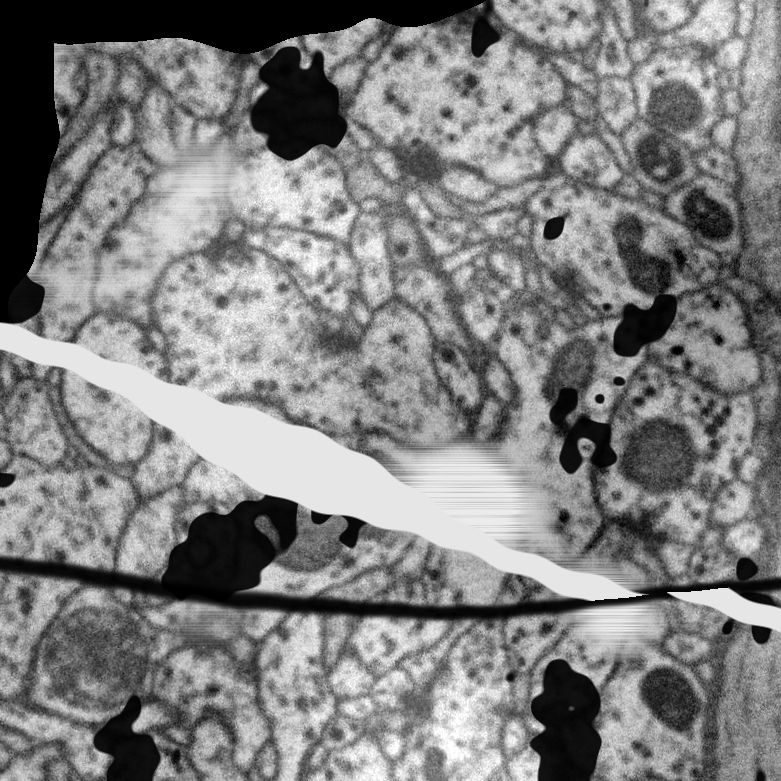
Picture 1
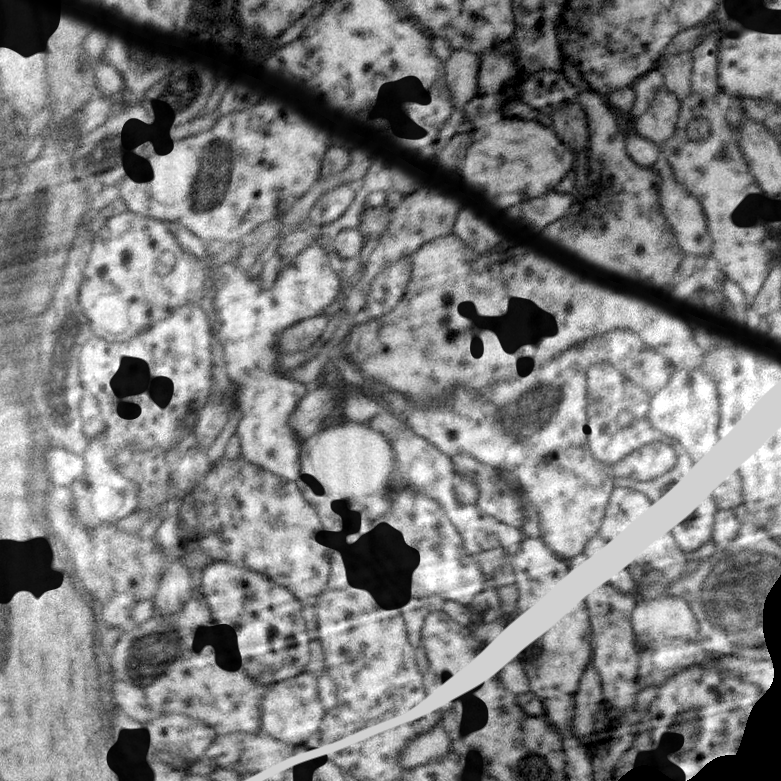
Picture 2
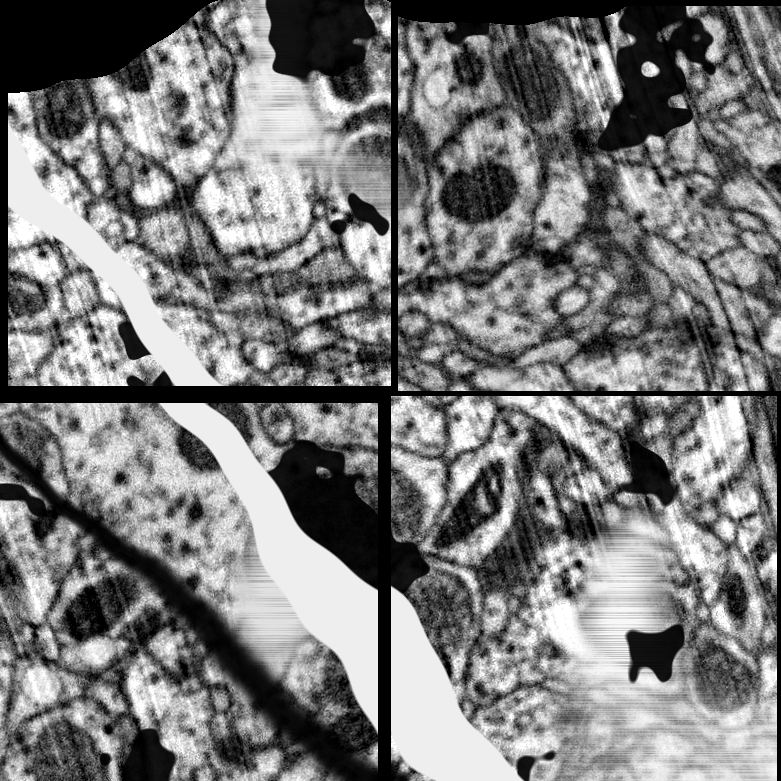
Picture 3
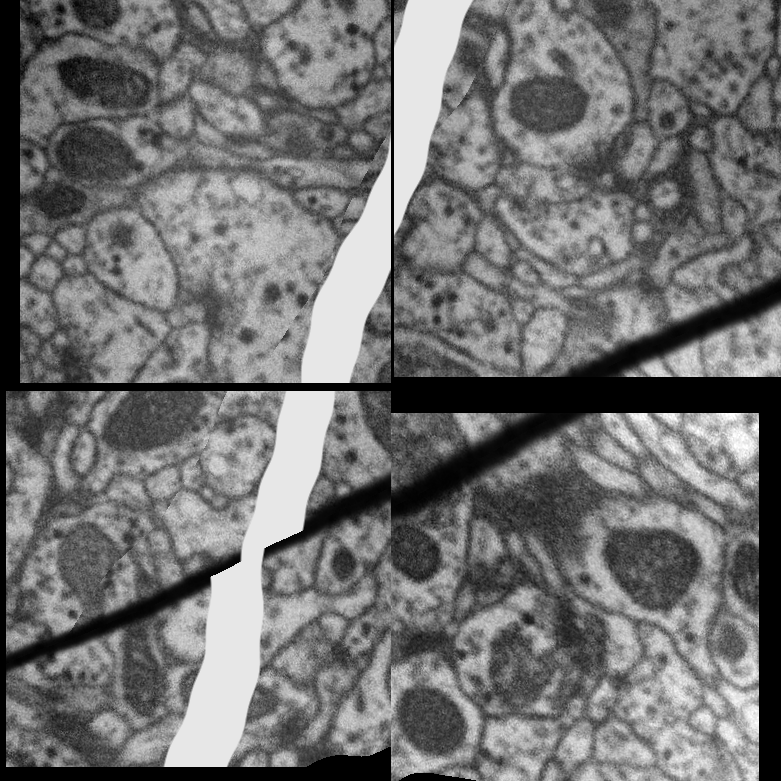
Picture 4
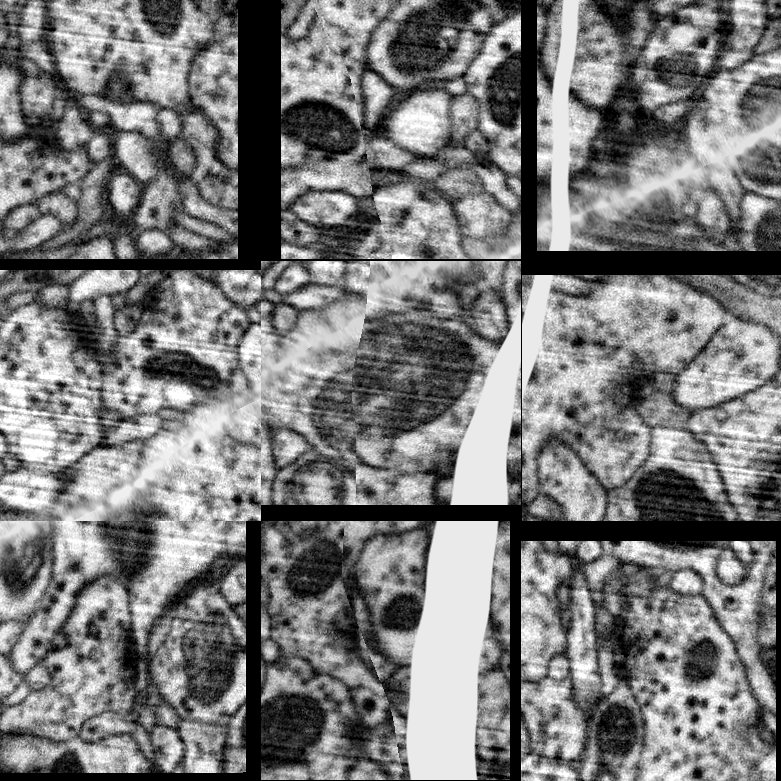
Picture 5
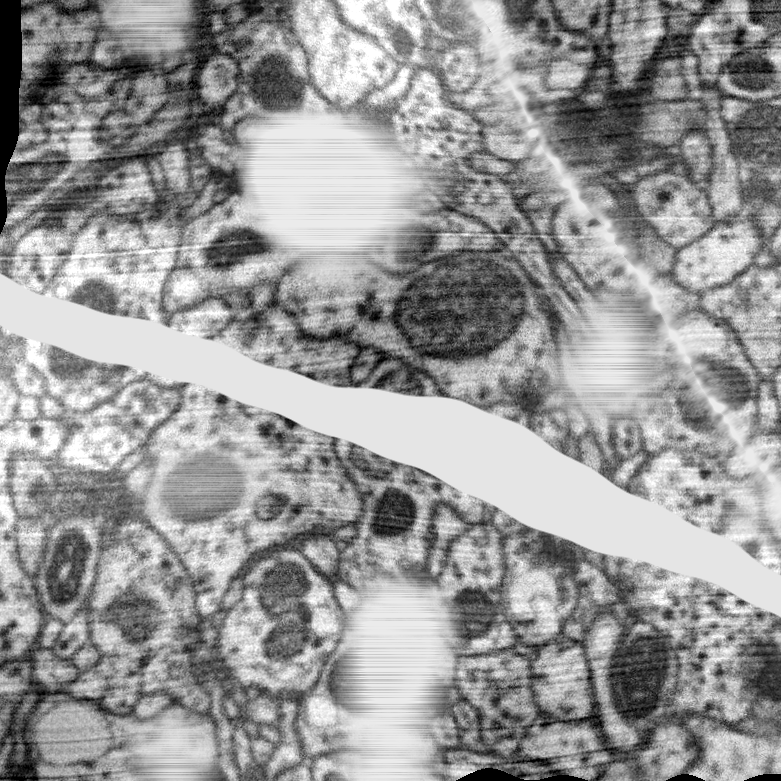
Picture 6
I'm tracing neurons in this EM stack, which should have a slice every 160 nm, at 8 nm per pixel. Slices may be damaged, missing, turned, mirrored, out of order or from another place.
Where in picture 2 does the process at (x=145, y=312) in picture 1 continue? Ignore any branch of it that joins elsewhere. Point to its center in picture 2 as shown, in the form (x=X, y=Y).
(x=683, y=212)

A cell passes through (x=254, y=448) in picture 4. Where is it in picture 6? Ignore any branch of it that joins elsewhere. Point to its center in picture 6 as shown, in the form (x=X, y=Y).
(x=433, y=133)

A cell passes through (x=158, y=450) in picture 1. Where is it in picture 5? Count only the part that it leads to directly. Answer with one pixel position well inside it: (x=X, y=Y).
(x=419, y=396)

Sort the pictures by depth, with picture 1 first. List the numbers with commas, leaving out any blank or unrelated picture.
1, 2, 3, 4, 5, 6

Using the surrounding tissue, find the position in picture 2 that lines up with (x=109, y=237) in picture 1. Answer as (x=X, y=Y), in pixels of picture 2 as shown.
(x=707, y=190)

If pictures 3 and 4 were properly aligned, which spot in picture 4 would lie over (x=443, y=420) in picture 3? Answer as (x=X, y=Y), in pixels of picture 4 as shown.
(x=516, y=331)

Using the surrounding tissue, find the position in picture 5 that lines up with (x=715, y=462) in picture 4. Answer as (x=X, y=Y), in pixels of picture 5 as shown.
(x=63, y=457)

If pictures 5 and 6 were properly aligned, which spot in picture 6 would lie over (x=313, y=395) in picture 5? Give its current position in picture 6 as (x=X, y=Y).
(x=388, y=302)

